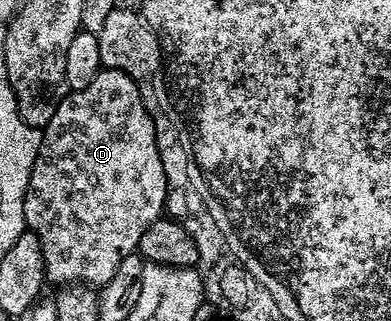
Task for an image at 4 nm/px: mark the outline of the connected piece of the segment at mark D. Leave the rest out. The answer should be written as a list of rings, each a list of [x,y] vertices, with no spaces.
[[[103,68],[88,83],[88,87],[67,92],[62,98],[62,102],[56,107],[52,119],[44,126],[42,142],[36,155],[36,163],[32,167],[30,176],[30,189],[24,199],[24,219],[26,228],[35,234],[39,239],[39,247],[43,253],[43,263],[45,265],[45,280],[54,287],[63,285],[77,285],[79,283],[91,287],[100,287],[116,275],[116,267],[124,263],[124,259],[129,253],[135,252],[140,243],[140,235],[148,231],[148,227],[153,221],[163,216],[166,208],[166,176],[164,175],[164,163],[160,159],[160,151],[156,143],[156,131],[154,121],[150,117],[150,112],[146,109],[146,104],[142,101],[142,96],[138,90],[138,85],[122,69]]]

